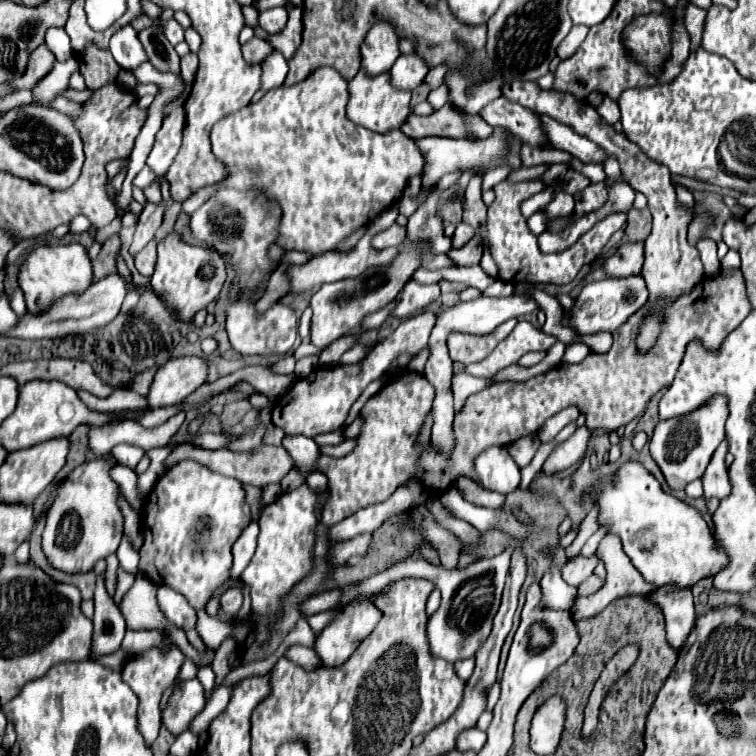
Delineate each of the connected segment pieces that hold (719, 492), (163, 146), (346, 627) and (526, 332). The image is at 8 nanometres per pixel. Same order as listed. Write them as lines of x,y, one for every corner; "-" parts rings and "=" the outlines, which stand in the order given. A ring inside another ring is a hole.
724,438
720,442
720,446
716,448
706,472
704,472
704,498
726,498
730,494
730,480
728,480
728,468
724,464
724,458
726,458
726,452
728,452
728,440
=
178,106
174,108
166,118
164,118
164,124
160,128
160,132
156,134
156,142
154,142
154,148
146,160
146,164
158,174
166,174
170,164
174,162
176,158
176,150
180,148
180,142
182,142
182,130
184,130
184,124
186,124
186,112
184,112
184,106
=
370,602
348,604
320,634
316,634
314,652
324,666
340,666
374,630
378,620
380,610
=
520,320
516,324
514,332
506,340
502,340
492,350
492,354
486,356
484,360
476,362
476,364
454,362
452,364
452,376
456,376
458,372
468,372
468,374
478,376
478,378
492,378
502,368
516,364
520,360
520,356
524,356
526,352
548,350
554,342
556,342
554,336
548,336
540,328
532,326
530,322

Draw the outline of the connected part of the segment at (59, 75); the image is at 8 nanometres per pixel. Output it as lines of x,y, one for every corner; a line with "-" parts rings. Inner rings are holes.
70,58
70,60
66,60
66,62
56,62
54,68
52,68
52,72
50,72
44,80
40,80
40,84
36,84
36,88
32,90
34,96
36,96
38,100
44,100
44,102
56,98
62,90
68,88
70,76
72,76
76,70
78,70
78,62
76,62
74,58

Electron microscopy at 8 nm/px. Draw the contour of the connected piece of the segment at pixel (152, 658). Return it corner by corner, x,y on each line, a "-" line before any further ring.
172,642
170,652
160,652
158,648
146,650
142,656
132,658
126,662
124,670
122,670
122,680
132,688
132,692
140,698
140,708
138,708
138,722
140,722
140,732
146,740
146,744
152,744
158,738
158,730
160,730
160,698
162,692
174,682
180,666
184,662
184,654
178,650
178,646

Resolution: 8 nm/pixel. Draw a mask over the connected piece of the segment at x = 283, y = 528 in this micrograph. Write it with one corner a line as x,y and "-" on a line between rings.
304,484
294,492
282,494
274,504
262,510
262,516
258,520
260,534
258,534
256,554
252,556
252,560
240,575
242,582
250,588
252,610
260,614
268,614
268,612
274,614
276,610
280,610
282,594
286,594
298,580
302,580
310,572
314,528
316,528
314,504
324,502
326,496
328,492
316,496

